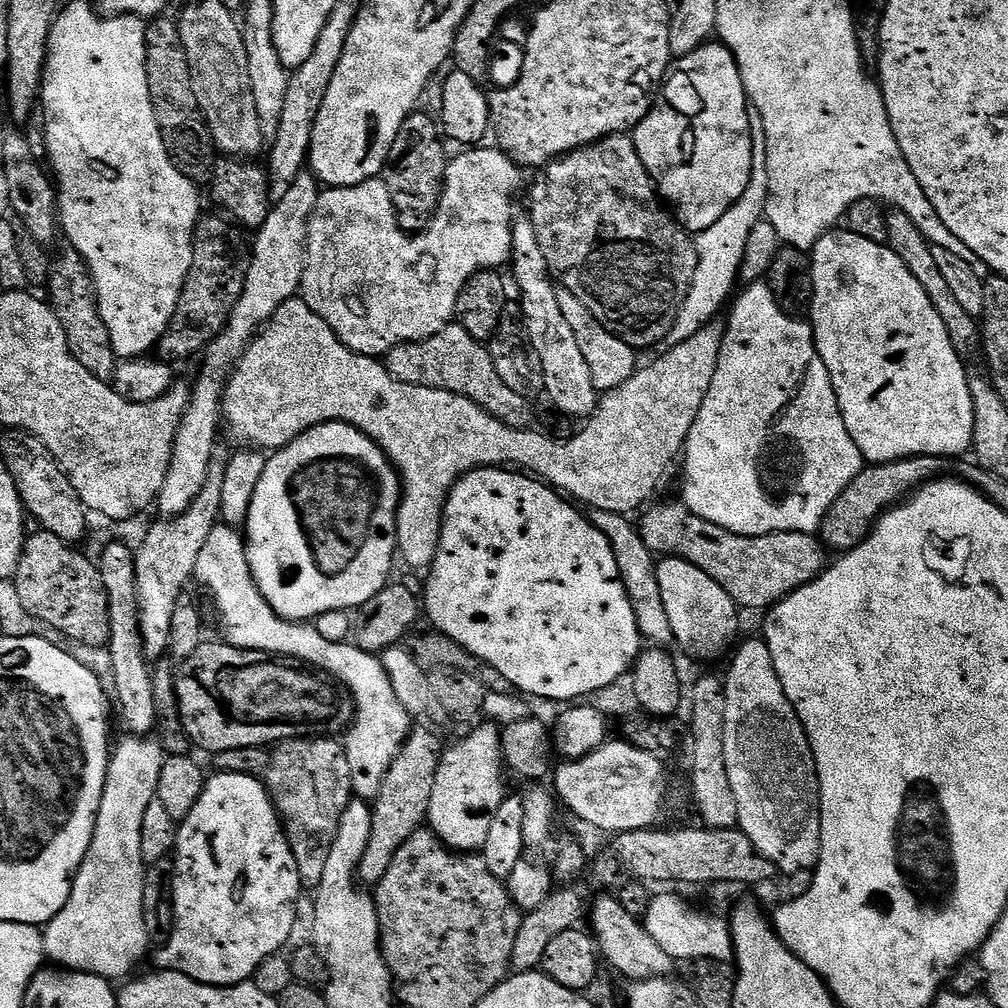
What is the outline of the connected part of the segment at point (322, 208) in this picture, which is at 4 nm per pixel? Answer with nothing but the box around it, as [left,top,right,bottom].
[299,146,521,358]

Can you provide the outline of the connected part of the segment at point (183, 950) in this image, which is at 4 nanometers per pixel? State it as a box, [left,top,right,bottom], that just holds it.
[156,772,302,986]

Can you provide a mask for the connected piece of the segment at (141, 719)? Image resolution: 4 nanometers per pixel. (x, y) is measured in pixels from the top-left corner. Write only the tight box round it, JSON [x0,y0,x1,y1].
[97,542,158,736]

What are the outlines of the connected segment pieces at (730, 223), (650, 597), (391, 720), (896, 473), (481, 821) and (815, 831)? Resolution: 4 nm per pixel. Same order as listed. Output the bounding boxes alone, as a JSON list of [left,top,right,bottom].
[[682,115,768,326],[590,511,674,649],[194,522,414,801],[818,456,945,554],[426,722,506,854],[724,639,822,877]]

